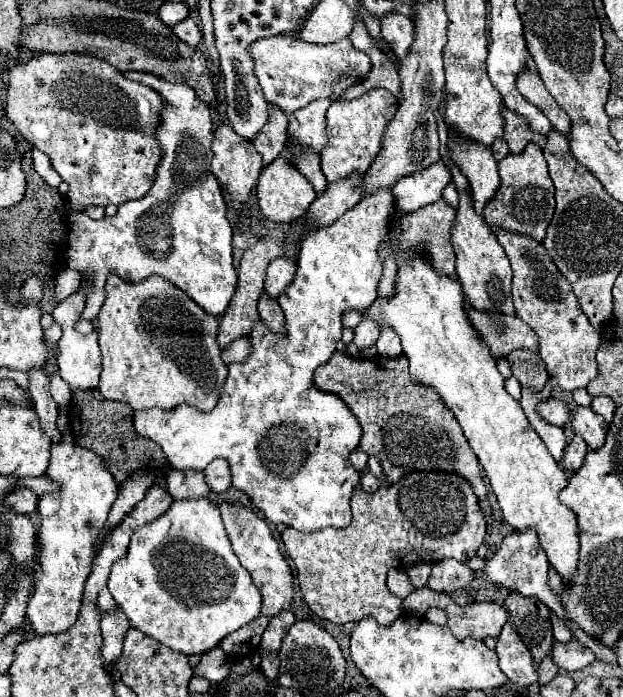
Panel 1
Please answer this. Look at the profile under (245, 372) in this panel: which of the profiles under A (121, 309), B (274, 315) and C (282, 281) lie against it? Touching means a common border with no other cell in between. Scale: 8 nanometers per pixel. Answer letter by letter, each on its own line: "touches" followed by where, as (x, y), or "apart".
A: touches (189, 405)
B: touches (285, 321)
C: touches (292, 280)

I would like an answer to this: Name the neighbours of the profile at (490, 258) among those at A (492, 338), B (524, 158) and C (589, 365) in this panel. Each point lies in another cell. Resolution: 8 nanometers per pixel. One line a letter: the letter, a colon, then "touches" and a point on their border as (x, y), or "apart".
A: touches (490, 312)
B: touches (485, 223)
C: touches (511, 270)

